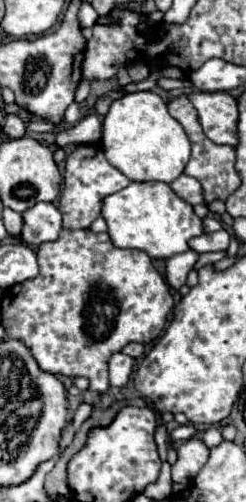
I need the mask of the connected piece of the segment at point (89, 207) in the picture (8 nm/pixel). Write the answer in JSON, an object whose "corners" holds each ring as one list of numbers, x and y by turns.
{"corners":[[83,144,77,146,65,164,63,174,63,192,59,198,59,210,63,214,63,228,89,228,91,222,101,214,101,198,107,194,119,192,121,188,129,186,131,180,123,176,117,168,113,168,99,144]]}

